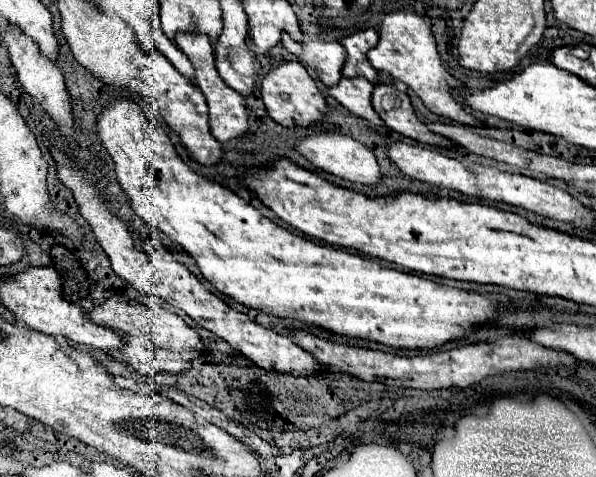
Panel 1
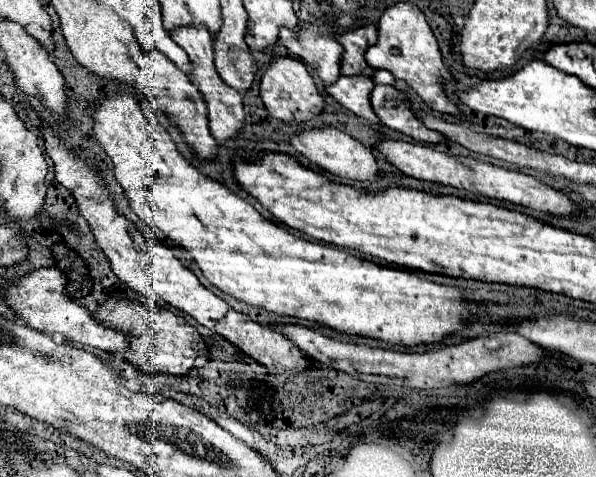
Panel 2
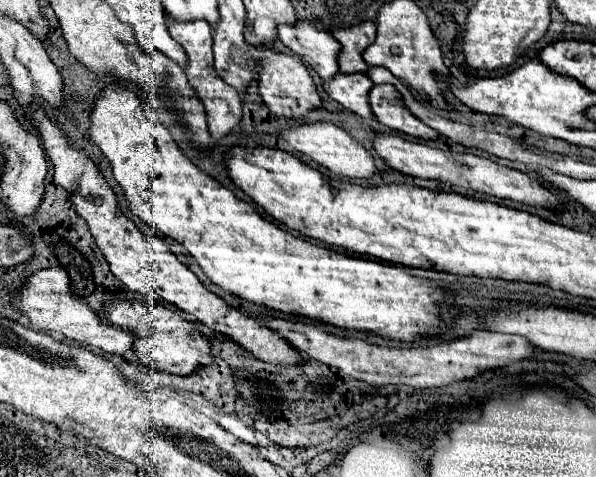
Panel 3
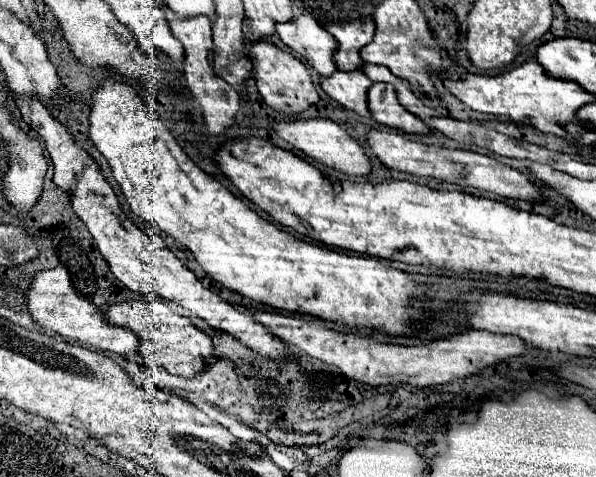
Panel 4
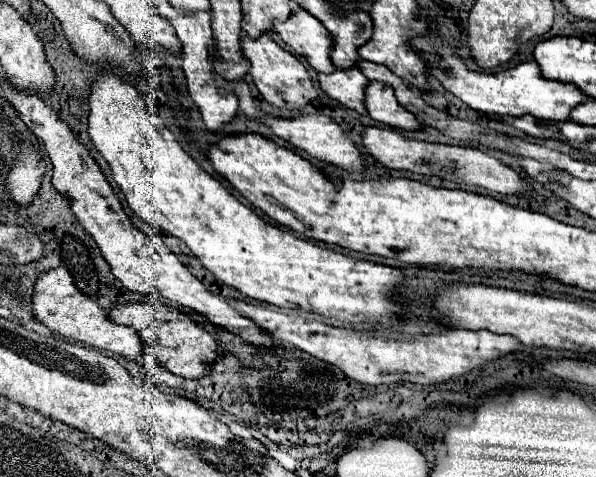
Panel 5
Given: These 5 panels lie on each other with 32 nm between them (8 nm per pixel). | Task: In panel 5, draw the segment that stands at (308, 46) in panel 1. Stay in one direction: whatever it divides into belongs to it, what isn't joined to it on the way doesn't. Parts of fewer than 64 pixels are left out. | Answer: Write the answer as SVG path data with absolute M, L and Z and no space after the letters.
M298 10L286 22L276 20L274 30L280 34L284 44L288 44L294 50L294 54L302 56L316 72L334 72L336 70L332 60L330 60L330 56L328 56L328 52L332 52L332 40L328 40L328 30L308 10Z

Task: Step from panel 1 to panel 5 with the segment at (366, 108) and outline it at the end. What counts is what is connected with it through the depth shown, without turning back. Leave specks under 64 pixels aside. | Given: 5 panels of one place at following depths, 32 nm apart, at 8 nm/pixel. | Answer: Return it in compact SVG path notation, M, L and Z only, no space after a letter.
M358 68L336 70L332 74L318 74L318 82L320 88L342 106L356 110L362 116L368 114L364 104L364 90L370 80Z

